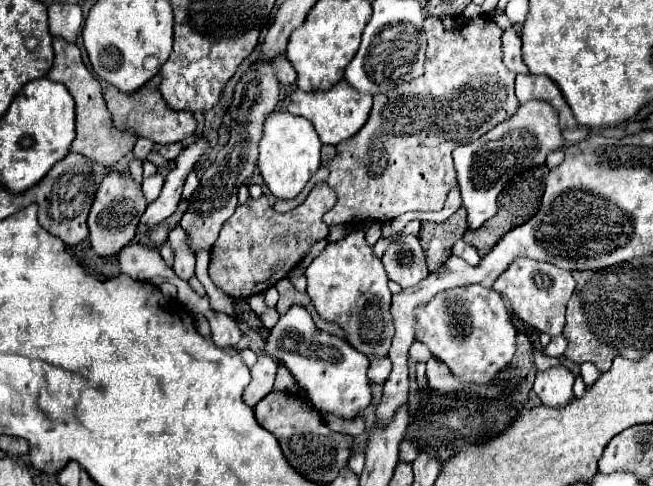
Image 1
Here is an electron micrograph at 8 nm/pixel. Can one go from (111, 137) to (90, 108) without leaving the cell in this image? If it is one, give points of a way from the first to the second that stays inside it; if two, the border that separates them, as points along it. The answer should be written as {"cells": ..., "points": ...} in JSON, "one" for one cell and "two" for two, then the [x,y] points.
{"cells":"one","points":[[96,126]]}

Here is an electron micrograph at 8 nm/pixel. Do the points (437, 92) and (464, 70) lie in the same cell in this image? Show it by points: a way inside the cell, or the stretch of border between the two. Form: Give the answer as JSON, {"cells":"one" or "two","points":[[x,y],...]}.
{"cells":"one","points":[[448,80]]}

